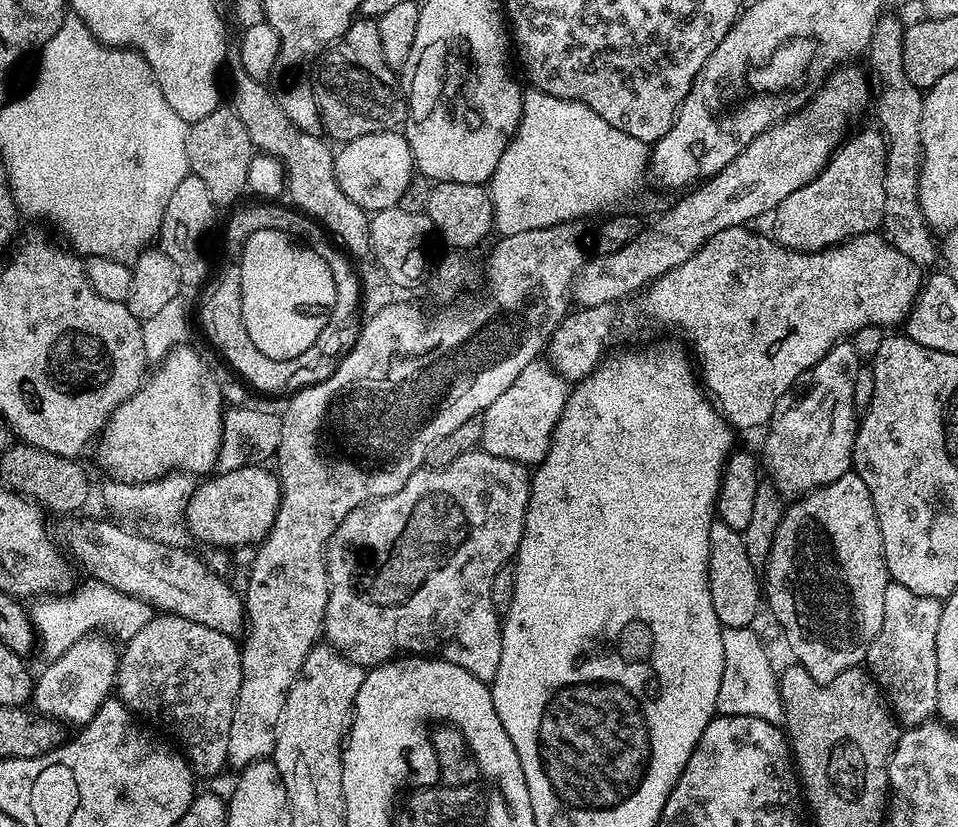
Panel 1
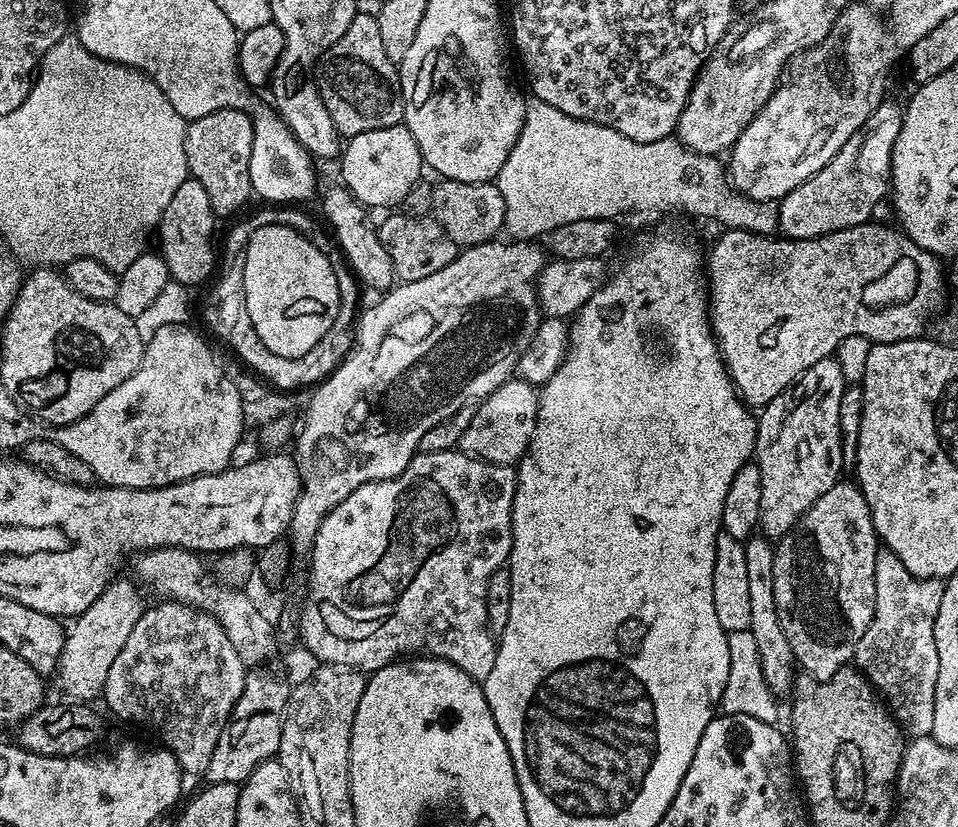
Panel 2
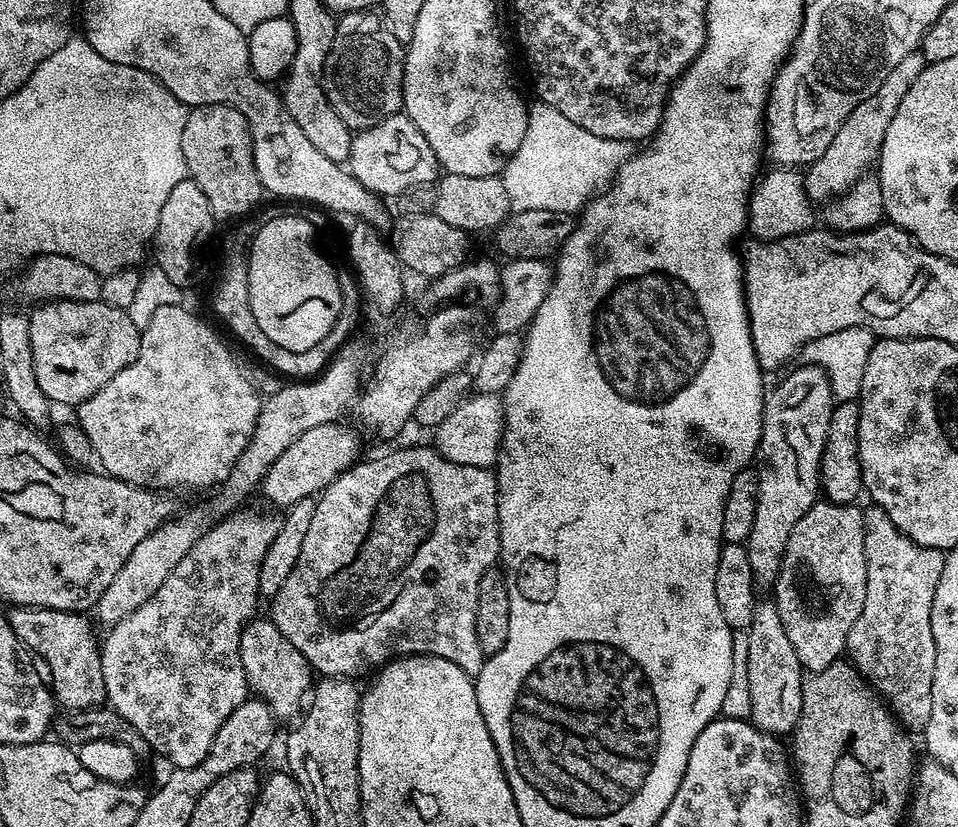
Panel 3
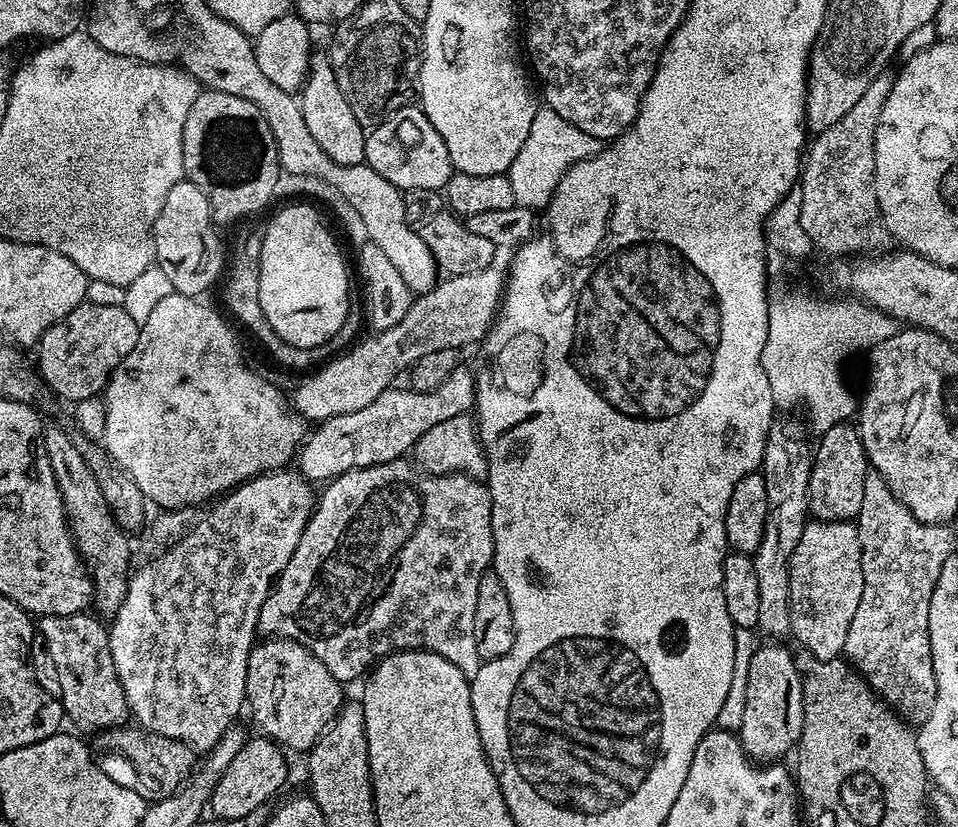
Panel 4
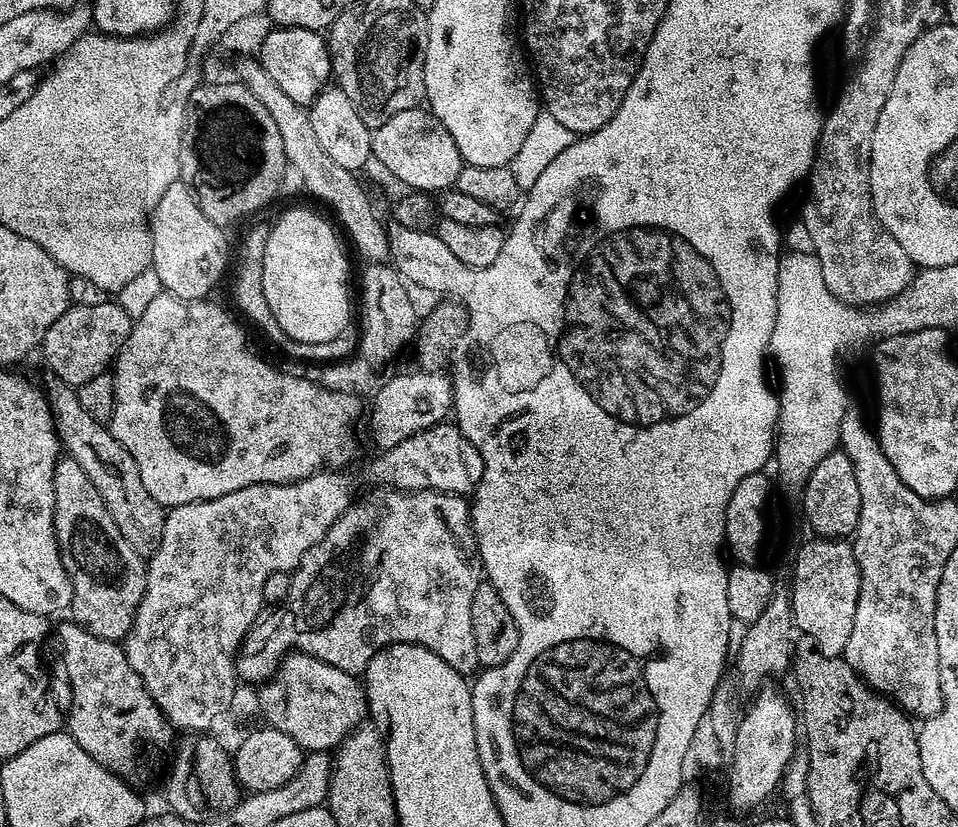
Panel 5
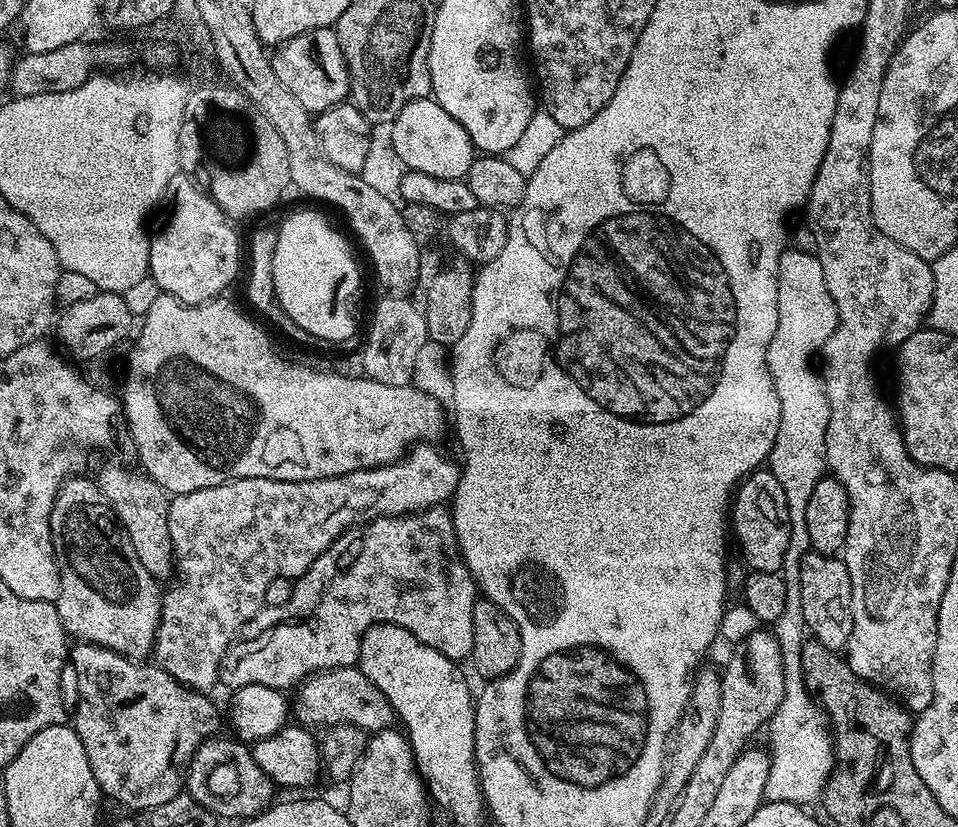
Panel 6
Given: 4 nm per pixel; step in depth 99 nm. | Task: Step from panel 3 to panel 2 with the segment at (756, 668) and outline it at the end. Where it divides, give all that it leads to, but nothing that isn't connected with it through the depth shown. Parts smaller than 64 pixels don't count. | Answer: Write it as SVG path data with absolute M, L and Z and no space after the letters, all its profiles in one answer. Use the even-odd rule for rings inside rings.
M753 534L744 541L746 550L746 575L750 586L750 631L754 634L754 642L758 645L758 654L762 662L762 674L766 678L766 686L770 686L777 698L784 698L793 691L794 657L790 638L786 638L782 608L776 605L776 553L773 541L763 534ZM788 692L788 693L787 693Z

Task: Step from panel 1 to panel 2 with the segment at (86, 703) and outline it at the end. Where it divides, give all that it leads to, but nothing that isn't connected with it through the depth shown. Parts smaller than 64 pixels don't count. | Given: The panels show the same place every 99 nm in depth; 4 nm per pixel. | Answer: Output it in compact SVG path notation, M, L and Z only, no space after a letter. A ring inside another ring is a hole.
M113 579L104 589L103 594L89 606L81 616L75 617L73 628L65 637L64 649L57 660L56 674L59 686L71 699L80 702L92 702L103 695L109 668L113 665L118 651L126 644L130 631L138 622L138 618L146 610L146 603L140 592L128 580Z

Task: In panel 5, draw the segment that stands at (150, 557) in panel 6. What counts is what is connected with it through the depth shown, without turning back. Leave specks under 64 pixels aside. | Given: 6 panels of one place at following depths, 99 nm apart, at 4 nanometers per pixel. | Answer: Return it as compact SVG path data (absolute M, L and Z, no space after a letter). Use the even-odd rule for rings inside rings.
M49 379L48 392L46 388L46 399L48 408L56 420L56 437L60 439L60 447L73 460L86 470L86 478L94 482L94 490L102 494L102 502L106 502L106 510L110 510L110 518L114 518L114 526L122 530L122 538L134 546L134 550L141 558L147 558L158 550L162 542L162 526L166 509L146 491L142 486L142 474L138 470L138 462L114 438L111 427L107 423L99 424L94 417L88 413L86 405L80 401L80 396L75 387L64 384L61 380Z

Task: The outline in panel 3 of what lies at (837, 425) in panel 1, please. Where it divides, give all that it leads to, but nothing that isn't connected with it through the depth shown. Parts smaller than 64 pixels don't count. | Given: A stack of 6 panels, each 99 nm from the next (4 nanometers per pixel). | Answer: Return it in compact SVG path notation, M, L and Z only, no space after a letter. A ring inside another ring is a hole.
M805 363L804 368L796 368L776 389L767 393L764 401L764 425L760 435L760 445L756 451L754 471L758 478L758 498L754 514L754 530L750 530L750 538L746 547L750 554L752 573L756 575L757 585L772 584L781 579L782 569L786 563L788 539L792 536L794 526L811 510L821 495L820 463L822 450L826 442L826 434L830 426L830 414L834 407L832 387L821 368Z

